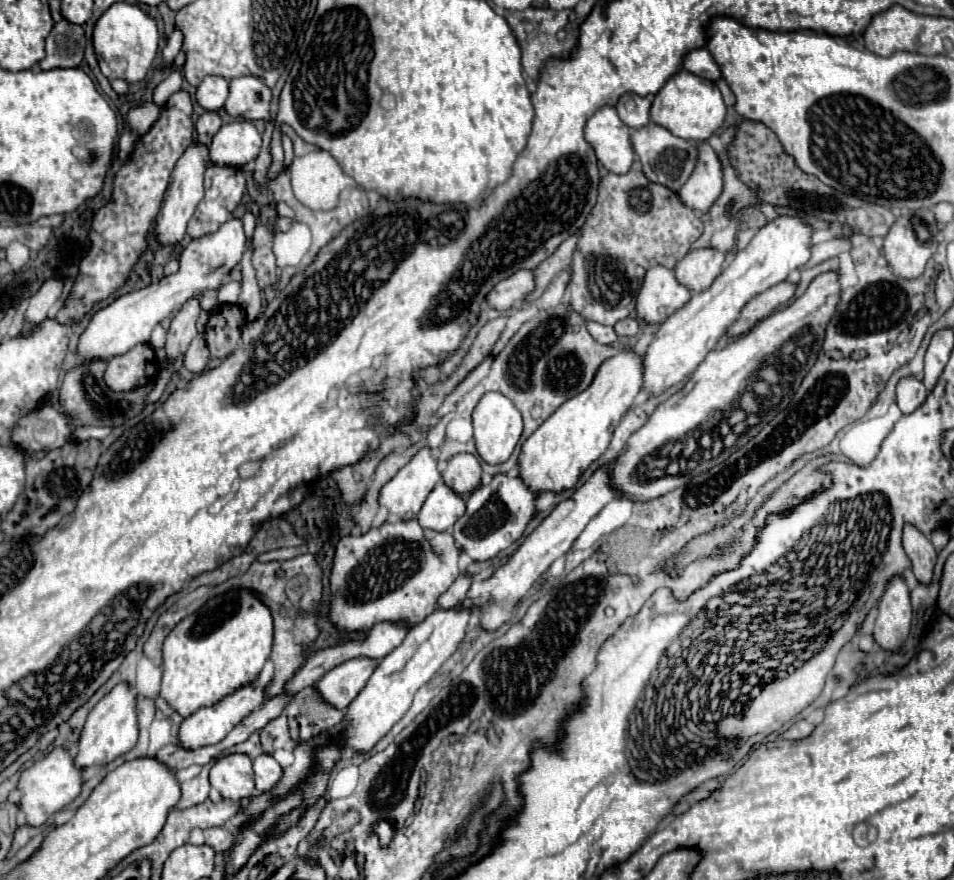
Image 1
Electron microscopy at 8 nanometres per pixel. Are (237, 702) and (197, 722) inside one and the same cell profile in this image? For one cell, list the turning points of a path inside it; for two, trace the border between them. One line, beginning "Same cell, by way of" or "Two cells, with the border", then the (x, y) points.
Same cell, by way of (194, 729)

